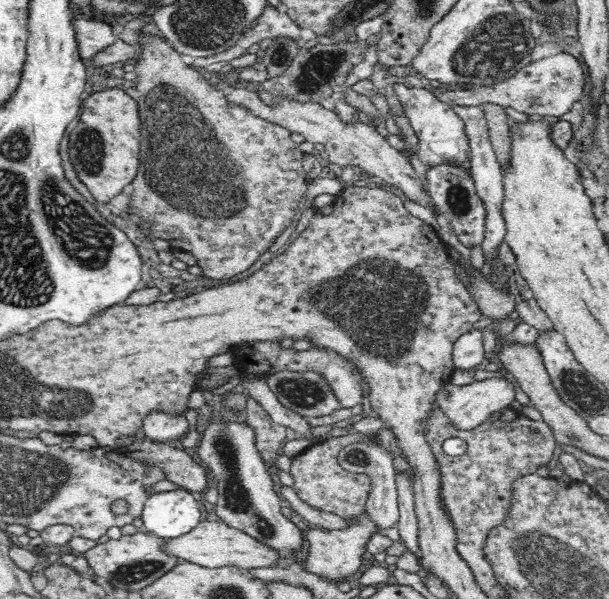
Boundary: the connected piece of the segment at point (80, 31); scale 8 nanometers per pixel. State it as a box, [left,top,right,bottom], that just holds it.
[72,19,116,59]

